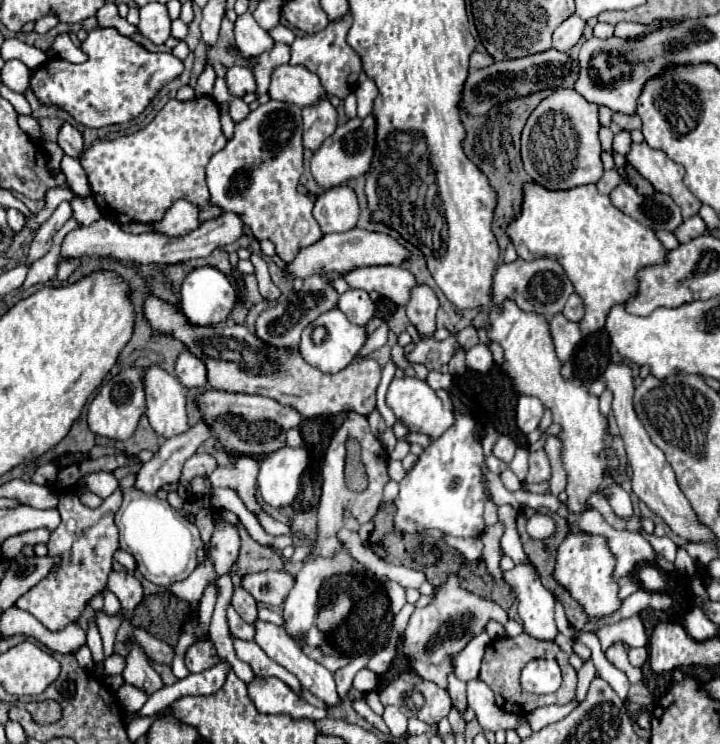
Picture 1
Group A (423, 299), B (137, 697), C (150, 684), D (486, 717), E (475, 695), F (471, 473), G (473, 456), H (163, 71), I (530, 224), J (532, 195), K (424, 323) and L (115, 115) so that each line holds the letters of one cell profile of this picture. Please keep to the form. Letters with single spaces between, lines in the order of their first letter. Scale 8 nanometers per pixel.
A K
B
C
D E
F G
H L
I J

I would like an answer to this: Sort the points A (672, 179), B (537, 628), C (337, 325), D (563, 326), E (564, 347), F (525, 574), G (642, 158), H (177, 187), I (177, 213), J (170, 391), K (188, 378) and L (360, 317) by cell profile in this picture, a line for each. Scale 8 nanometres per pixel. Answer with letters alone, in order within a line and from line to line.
A G
B F
C
D E
H
I
J
K
L

